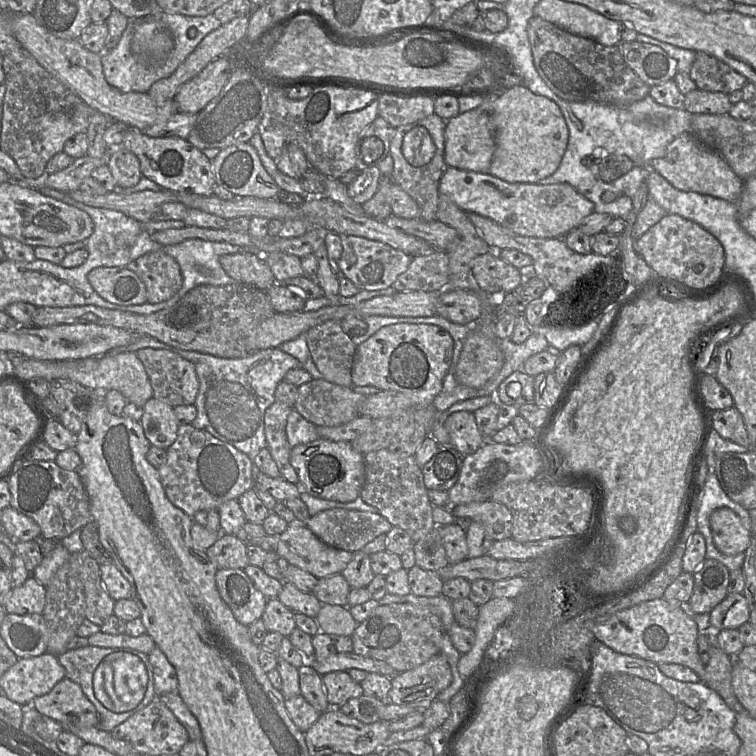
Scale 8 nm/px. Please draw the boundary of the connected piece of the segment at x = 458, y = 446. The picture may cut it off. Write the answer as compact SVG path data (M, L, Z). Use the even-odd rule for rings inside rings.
M460 411L451 414L445 421L450 444L462 456L474 454L488 440L479 431L474 413Z

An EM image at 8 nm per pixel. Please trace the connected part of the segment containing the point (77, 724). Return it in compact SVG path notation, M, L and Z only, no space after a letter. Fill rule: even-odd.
M64 678L48 693L35 697L31 706L66 729L97 727L99 716L81 686Z

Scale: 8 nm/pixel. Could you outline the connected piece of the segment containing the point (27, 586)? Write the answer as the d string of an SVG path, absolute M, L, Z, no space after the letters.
M32 575L18 587L12 588L4 609L6 613L18 615L42 614L46 605L46 588Z

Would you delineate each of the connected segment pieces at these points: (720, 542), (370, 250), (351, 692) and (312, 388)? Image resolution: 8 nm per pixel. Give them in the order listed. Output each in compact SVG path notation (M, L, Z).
M729 508L715 509L710 516L710 526L717 549L726 555L744 553L751 543L751 532Z
M342 236L342 255L338 261L340 272L360 290L378 291L392 287L398 276L404 273L412 257L386 243L360 236Z
M347 671L329 672L322 676L322 681L330 708L338 708L364 694L360 683L355 682Z
M312 379L298 387L294 409L316 426L334 427L360 416L360 406L366 398L352 387Z

